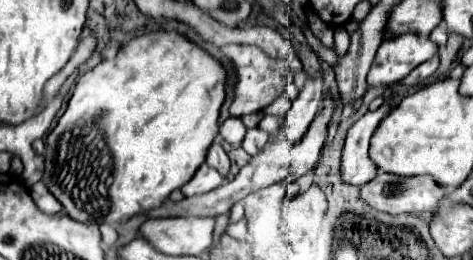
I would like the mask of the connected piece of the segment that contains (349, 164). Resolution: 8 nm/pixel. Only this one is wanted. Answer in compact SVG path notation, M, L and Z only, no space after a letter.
M386 99L384 107L380 107L378 111L366 113L358 123L350 127L346 145L342 151L342 165L340 165L340 175L344 183L360 187L376 177L378 169L368 157L368 147L378 123L386 117L388 111L390 109L388 109L388 99Z

